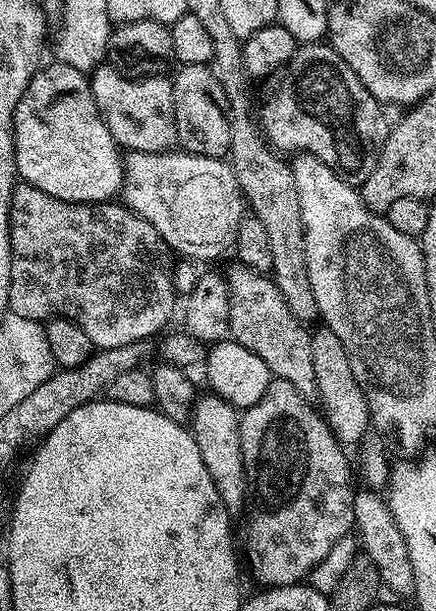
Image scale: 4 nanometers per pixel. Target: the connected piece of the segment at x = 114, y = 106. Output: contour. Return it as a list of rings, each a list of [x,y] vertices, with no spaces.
[[[100,66],[90,73],[93,102],[103,113],[116,145],[123,150],[170,152],[177,144],[174,83],[166,75],[132,78],[122,76],[115,68]]]

